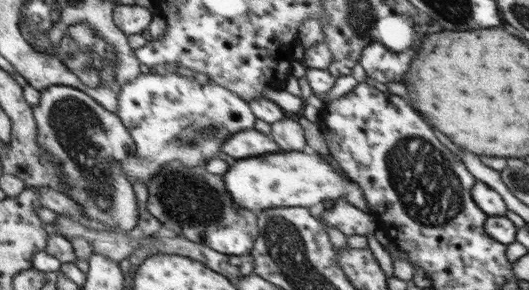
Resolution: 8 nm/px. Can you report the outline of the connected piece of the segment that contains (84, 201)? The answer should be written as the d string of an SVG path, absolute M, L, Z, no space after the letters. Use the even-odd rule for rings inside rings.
M53 85L43 91L41 103L35 107L35 116L42 148L64 168L64 177L71 185L68 195L86 214L104 222L110 229L132 231L140 223L140 207L134 185L124 175L124 160L138 154L138 143L121 116L102 106L82 88L65 85Z

